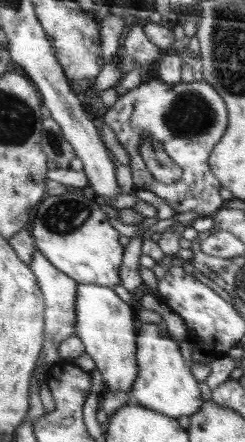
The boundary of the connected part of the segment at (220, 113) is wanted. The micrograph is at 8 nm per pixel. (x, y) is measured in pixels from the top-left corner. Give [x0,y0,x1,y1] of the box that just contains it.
[103,78,228,216]

